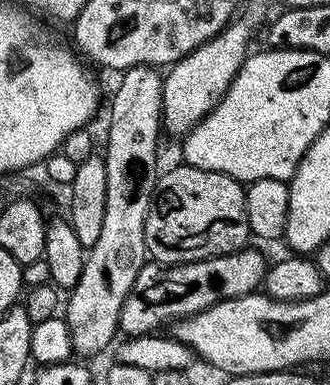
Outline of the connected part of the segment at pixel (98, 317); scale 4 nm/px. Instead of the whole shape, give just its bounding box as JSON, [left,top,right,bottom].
[63,66,164,359]

